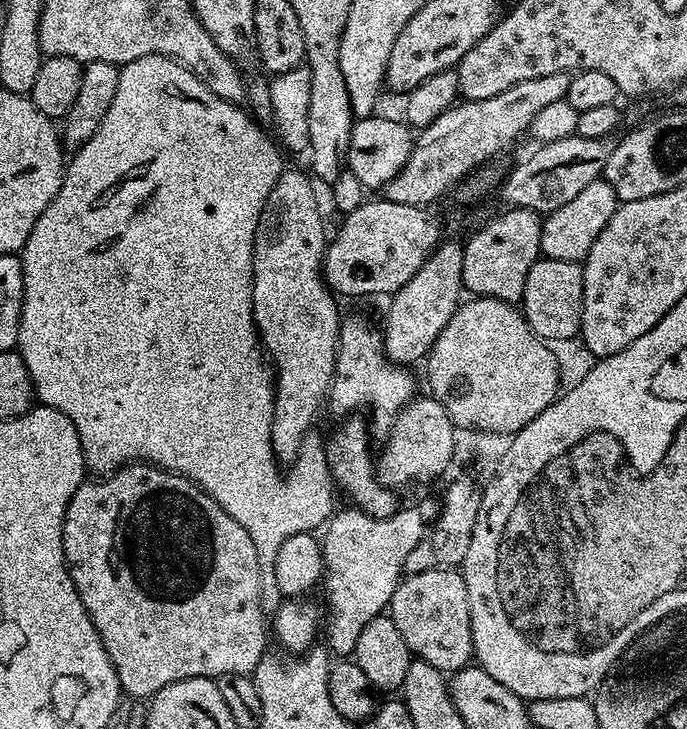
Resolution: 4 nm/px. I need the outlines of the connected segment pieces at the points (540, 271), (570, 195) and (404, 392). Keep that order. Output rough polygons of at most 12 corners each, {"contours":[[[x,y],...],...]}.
{"contours":[[[544,256],[526,274],[522,311],[545,342],[576,340],[577,261]],[[540,144],[504,180],[504,204],[541,214],[601,179],[613,145]],[[360,316],[340,321],[326,408],[365,404],[387,437],[417,395],[409,369],[384,353],[384,334]]]}

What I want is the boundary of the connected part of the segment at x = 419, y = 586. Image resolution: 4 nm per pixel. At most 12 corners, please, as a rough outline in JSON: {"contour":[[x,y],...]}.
{"contour":[[457,569],[405,575],[390,615],[415,659],[473,663]]}

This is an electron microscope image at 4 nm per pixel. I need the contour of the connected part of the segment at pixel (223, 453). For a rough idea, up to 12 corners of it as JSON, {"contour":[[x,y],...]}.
{"contour":[[171,56],[120,68],[18,253],[16,348],[87,471],[194,481],[274,558],[252,311],[286,164]]}

